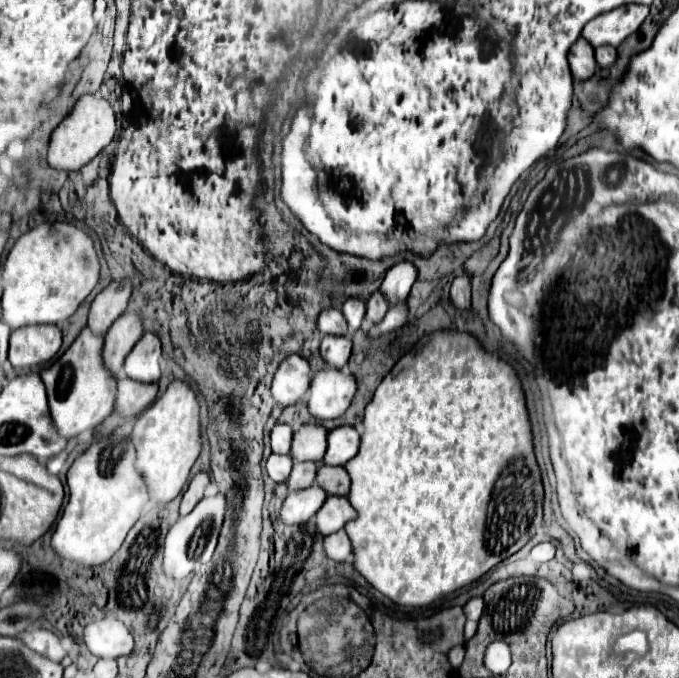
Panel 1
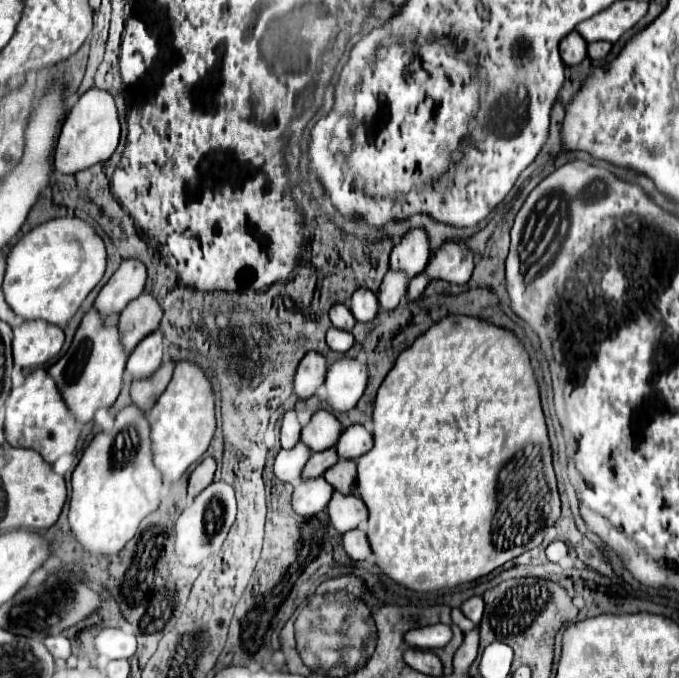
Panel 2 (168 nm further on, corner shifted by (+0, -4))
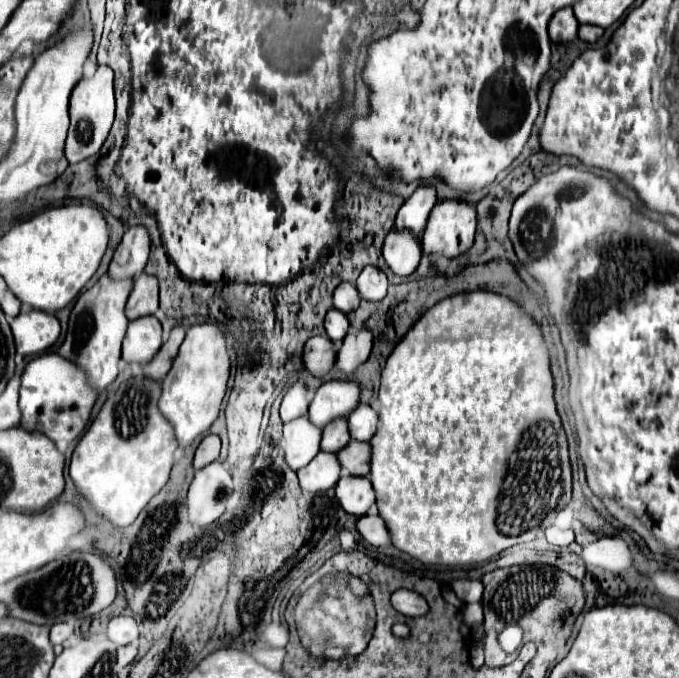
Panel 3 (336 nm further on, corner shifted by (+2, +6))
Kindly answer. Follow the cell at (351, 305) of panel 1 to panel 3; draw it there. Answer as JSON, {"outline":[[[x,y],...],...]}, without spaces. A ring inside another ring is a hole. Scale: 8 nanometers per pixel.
{"outline":[[[366,266],[358,280],[356,280],[356,290],[360,294],[362,300],[368,300],[368,302],[378,302],[386,296],[386,290],[388,290],[388,280],[384,276],[384,272],[380,272],[378,268],[374,266]]]}

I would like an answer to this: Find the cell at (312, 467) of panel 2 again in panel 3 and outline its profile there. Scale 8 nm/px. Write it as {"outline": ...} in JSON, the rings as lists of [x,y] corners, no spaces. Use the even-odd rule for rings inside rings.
{"outline":[[[346,418],[332,420],[332,424],[328,424],[328,426],[322,430],[320,450],[322,450],[322,452],[338,452],[338,450],[342,450],[348,442],[350,442],[350,436],[348,436]]]}

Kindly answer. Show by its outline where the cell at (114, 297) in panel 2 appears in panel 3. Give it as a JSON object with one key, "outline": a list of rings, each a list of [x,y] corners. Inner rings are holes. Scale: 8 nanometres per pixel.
{"outline":[[[142,226],[128,228],[114,252],[108,276],[112,280],[126,280],[138,276],[140,272],[144,272],[148,252],[150,252],[150,238],[146,228]]]}

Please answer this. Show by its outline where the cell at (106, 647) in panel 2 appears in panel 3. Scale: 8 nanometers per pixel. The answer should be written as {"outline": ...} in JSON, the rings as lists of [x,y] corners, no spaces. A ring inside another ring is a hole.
{"outline":[[[116,616],[108,622],[106,628],[106,636],[116,644],[116,646],[124,646],[124,644],[132,644],[138,640],[140,632],[138,632],[138,624],[134,618],[130,616]]]}

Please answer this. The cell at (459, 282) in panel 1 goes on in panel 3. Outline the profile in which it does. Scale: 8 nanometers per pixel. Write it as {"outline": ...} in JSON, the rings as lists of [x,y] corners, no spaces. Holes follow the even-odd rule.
{"outline":[[[462,202],[436,204],[422,236],[422,252],[444,258],[458,258],[474,244],[476,208]]]}

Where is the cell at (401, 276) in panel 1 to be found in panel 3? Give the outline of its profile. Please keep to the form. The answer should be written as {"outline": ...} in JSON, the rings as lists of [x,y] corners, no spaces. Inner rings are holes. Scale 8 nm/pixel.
{"outline":[[[420,186],[400,208],[394,228],[408,230],[414,236],[420,236],[426,228],[428,216],[436,206],[436,190],[430,186]]]}

